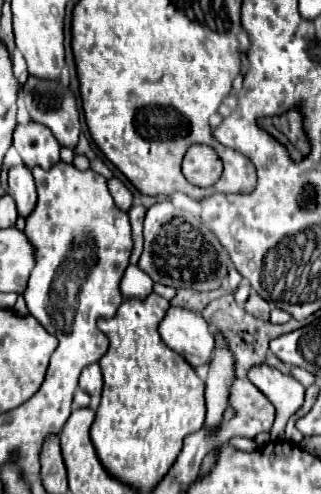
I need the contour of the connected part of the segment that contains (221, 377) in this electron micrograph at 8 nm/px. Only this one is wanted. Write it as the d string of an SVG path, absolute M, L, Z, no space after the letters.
M219 338L215 344L213 360L209 364L205 398L207 398L207 428L215 428L223 420L223 410L229 406L227 396L233 382L233 356Z

